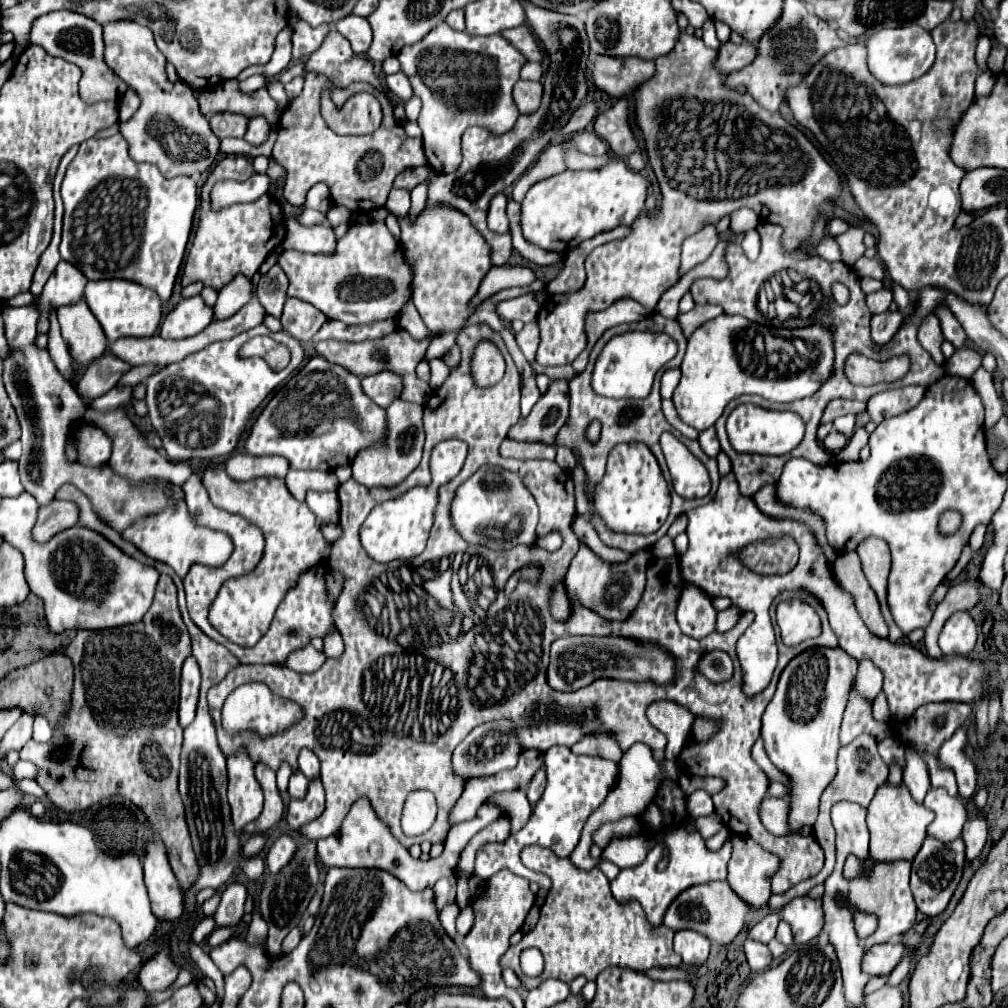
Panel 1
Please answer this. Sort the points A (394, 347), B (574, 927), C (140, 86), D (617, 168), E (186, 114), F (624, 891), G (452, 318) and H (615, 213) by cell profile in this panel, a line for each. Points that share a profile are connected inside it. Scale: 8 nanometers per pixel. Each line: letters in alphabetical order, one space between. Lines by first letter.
A
B
C E
D H
F
G

